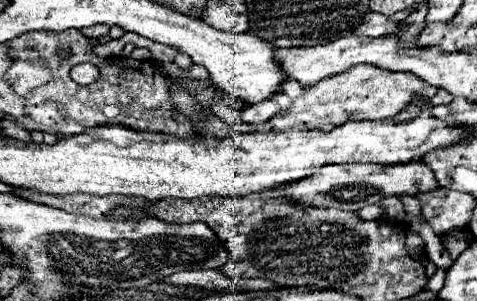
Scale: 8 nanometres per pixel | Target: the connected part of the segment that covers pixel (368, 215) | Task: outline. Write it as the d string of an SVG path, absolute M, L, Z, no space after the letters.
M367 205L367 207L363 207L363 209L357 211L357 215L359 215L361 221L373 221L373 219L377 219L381 213L383 213L383 209L381 209L379 205Z

